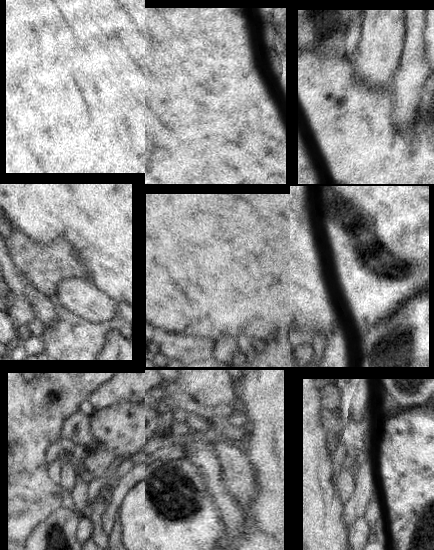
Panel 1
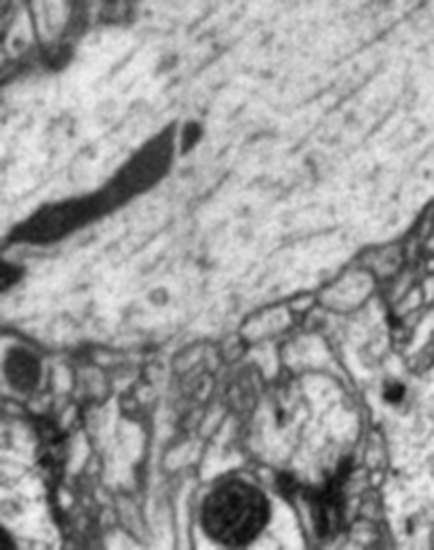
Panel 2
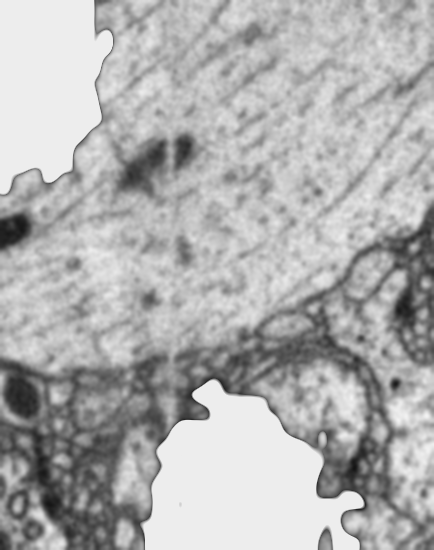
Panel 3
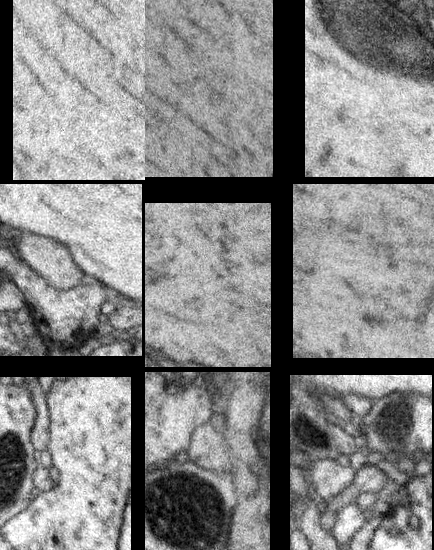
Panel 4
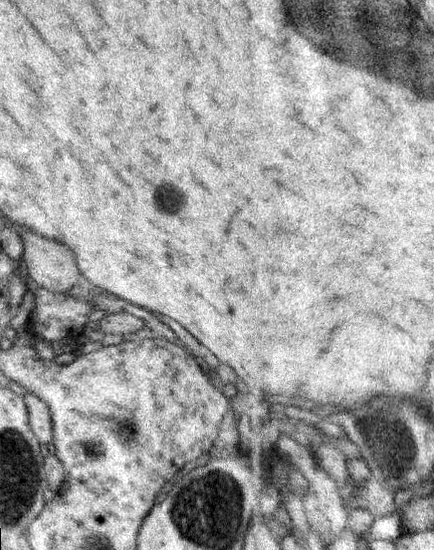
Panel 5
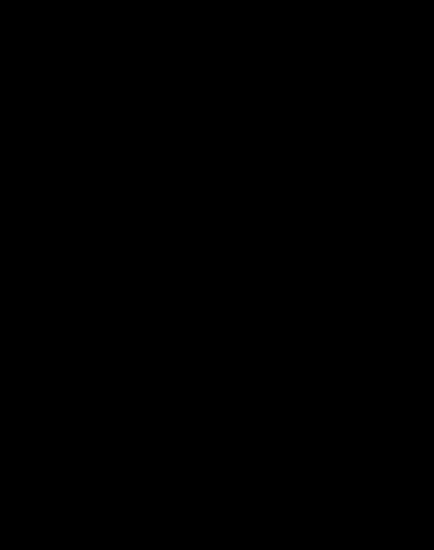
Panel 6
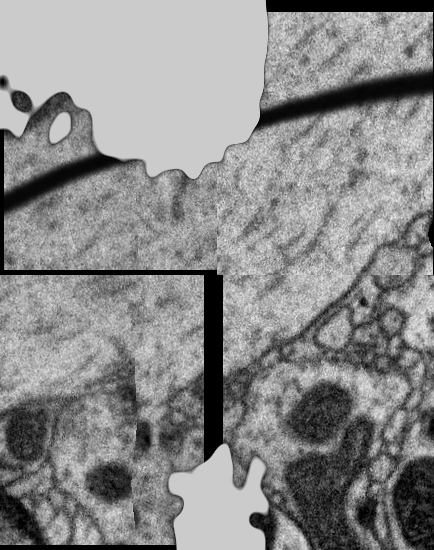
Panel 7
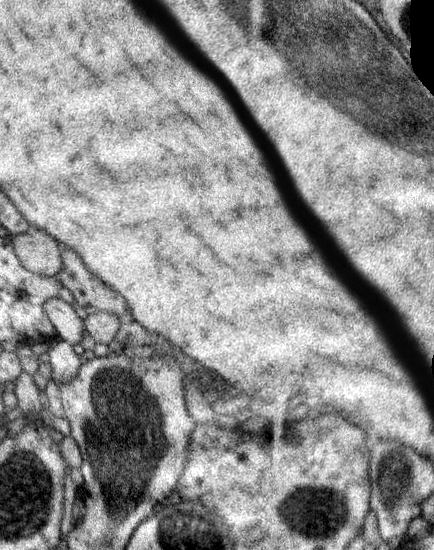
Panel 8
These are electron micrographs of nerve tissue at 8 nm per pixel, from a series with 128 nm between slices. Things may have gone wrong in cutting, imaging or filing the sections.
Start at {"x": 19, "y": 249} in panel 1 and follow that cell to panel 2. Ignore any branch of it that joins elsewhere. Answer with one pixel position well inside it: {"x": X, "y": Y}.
{"x": 385, "y": 262}

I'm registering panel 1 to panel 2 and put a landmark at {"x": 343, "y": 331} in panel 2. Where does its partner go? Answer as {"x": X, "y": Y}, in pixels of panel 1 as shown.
{"x": 86, "y": 335}

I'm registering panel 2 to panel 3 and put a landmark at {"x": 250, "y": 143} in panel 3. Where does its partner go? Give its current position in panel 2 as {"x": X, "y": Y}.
{"x": 257, "y": 130}

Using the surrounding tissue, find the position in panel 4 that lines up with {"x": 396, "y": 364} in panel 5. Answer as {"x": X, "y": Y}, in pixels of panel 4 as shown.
{"x": 397, "y": 386}

